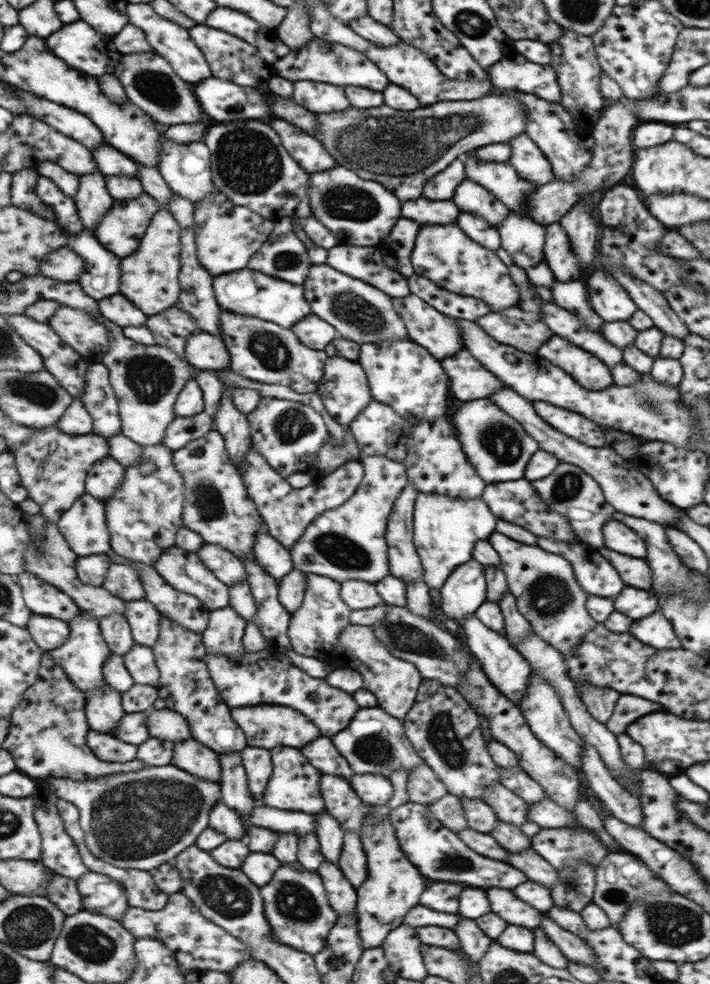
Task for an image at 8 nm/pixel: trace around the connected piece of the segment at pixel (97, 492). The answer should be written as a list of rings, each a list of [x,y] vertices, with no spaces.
[[[106,456],[97,464],[94,464],[88,479],[86,479],[85,492],[97,497],[102,502],[111,497],[111,494],[123,483],[125,466],[120,462]]]

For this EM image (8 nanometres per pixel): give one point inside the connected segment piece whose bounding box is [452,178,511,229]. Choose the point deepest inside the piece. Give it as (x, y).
(470, 197)

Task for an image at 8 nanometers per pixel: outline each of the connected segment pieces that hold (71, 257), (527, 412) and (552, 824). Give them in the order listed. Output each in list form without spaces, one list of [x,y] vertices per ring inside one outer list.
[[[62,247],[46,257],[40,266],[40,274],[62,282],[78,282],[82,266],[82,257],[78,257],[74,249]]]
[[[510,387],[501,388],[489,398],[495,405],[498,405],[504,412],[507,412],[514,420],[517,420],[528,436],[538,441],[539,450],[548,452],[558,458],[560,463],[575,464],[582,468],[600,485],[606,502],[614,510],[628,516],[646,518],[650,522],[663,524],[672,527],[679,522],[683,509],[675,507],[667,500],[664,500],[654,488],[652,481],[637,467],[631,460],[626,460],[620,454],[609,447],[593,448],[582,444],[573,438],[558,432],[552,428],[543,418],[540,418],[531,401],[520,396]]]
[[[550,800],[529,804],[527,820],[535,822],[541,829],[556,829],[578,826],[578,820],[572,812]]]

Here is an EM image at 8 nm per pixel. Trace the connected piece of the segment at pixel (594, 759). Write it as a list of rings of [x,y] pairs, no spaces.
[[[585,742],[583,747],[581,768],[590,783],[590,790],[610,810],[612,817],[634,828],[643,828],[640,799],[618,784],[594,746]]]

